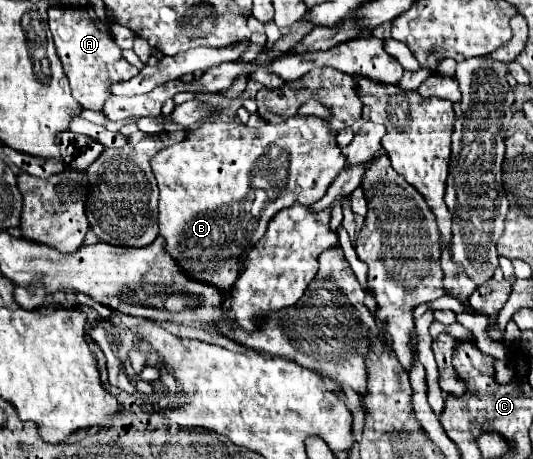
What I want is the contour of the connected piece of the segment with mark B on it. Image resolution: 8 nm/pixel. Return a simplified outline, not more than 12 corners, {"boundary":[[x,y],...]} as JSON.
{"boundary":[[317,116],[203,122],[151,158],[159,236],[229,292],[343,164]]}

